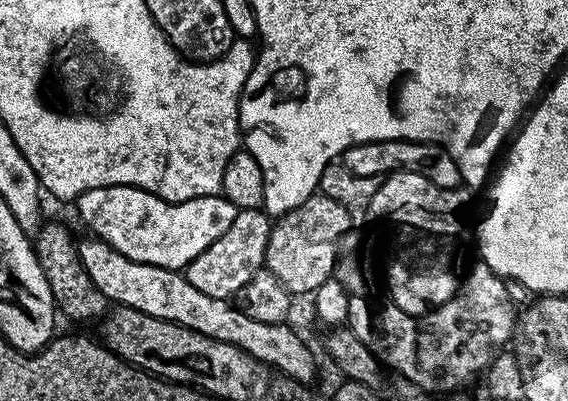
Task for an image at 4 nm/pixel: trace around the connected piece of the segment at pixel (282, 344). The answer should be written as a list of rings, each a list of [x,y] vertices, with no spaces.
[[[88,238],[80,240],[77,252],[83,261],[83,269],[87,269],[87,277],[91,277],[91,281],[102,291],[110,304],[139,309],[139,313],[171,321],[203,337],[235,345],[258,364],[266,363],[267,366],[274,367],[274,372],[290,375],[306,385],[312,384],[317,363],[313,360],[308,345],[289,328],[288,322],[255,321],[252,317],[247,317],[247,313],[240,311],[230,300],[207,297],[207,293],[199,293],[199,289],[195,289],[195,285],[191,285],[191,281],[187,281],[181,271],[168,271],[155,265],[136,263],[123,257],[123,253],[119,253],[102,239]]]

